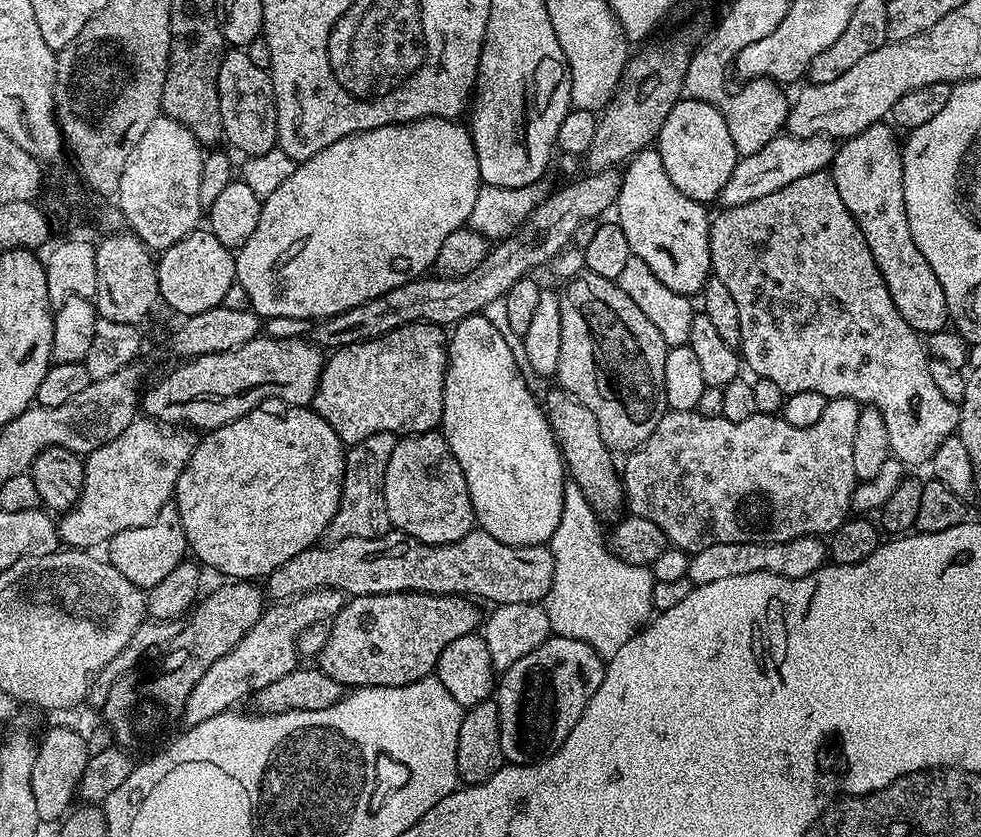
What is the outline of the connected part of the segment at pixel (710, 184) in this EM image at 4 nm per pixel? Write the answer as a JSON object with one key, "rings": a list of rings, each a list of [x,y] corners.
{"rings":[[[681,98],[674,110],[670,110],[666,122],[662,122],[658,151],[666,174],[670,174],[670,182],[674,182],[682,194],[701,202],[715,201],[719,197],[722,186],[726,186],[730,174],[734,174],[738,159],[720,109],[687,98]]]}

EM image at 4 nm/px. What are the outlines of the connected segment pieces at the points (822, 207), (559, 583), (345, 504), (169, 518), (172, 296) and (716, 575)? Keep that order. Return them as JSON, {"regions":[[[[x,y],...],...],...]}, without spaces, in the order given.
{"regions":[[[[827,171],[806,174],[806,178],[798,178],[798,182],[790,182],[790,186],[782,186],[782,190],[774,190],[774,194],[766,194],[766,198],[754,198],[754,202],[746,202],[742,206],[724,208],[711,217],[708,226],[708,241],[712,255],[712,272],[715,279],[726,282],[734,302],[738,306],[738,322],[740,323],[740,347],[738,349],[743,363],[753,372],[751,375],[765,376],[785,397],[799,392],[822,394],[829,400],[850,398],[864,406],[875,406],[886,418],[886,431],[890,433],[891,455],[904,463],[927,465],[934,458],[934,450],[946,442],[946,438],[957,435],[960,427],[960,406],[950,402],[938,390],[934,378],[930,378],[928,361],[930,359],[925,341],[921,333],[915,332],[898,314],[898,306],[890,298],[890,290],[884,284],[882,274],[874,262],[874,254],[870,254],[870,246],[866,246],[866,238],[858,226],[858,222],[846,210],[846,202],[842,202],[838,194],[838,186],[834,186],[831,175]]],[[[571,478],[565,479],[562,515],[548,543],[554,558],[554,582],[551,583],[542,607],[547,612],[551,630],[555,635],[584,641],[599,653],[601,659],[609,660],[651,619],[655,580],[649,567],[622,562],[611,552],[599,520],[599,515],[586,501],[582,488]]],[[[394,432],[370,434],[370,438],[362,438],[362,442],[351,445],[345,451],[342,498],[323,535],[328,544],[337,544],[346,538],[378,538],[390,531],[384,501],[384,475],[397,439],[397,433]]],[[[170,502],[158,510],[158,514],[146,526],[134,526],[130,530],[122,530],[114,534],[114,538],[106,545],[106,559],[109,564],[122,574],[122,578],[127,578],[129,582],[134,582],[141,590],[147,590],[158,586],[174,566],[178,566],[186,559],[189,551],[188,539],[182,530],[182,518],[178,514],[175,503]]],[[[195,230],[189,233],[188,236],[182,238],[181,241],[174,243],[168,249],[159,253],[158,259],[156,260],[156,273],[158,274],[158,290],[160,291],[160,300],[163,303],[168,303],[170,307],[176,312],[181,312],[181,317],[187,318],[194,314],[202,314],[202,310],[210,310],[211,308],[221,307],[225,303],[224,300],[228,296],[228,291],[234,288],[236,284],[236,257],[233,249],[222,246],[222,242],[218,242],[218,238],[214,238],[214,234],[207,230]]],[[[803,536],[777,544],[718,542],[691,553],[687,577],[693,585],[718,582],[722,578],[734,578],[734,574],[755,572],[769,572],[786,578],[806,578],[806,574],[814,574],[814,570],[824,567],[828,559],[828,545],[819,536]]]]}

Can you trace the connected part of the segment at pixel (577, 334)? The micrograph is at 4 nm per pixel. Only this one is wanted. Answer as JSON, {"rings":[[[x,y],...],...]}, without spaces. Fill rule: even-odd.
{"rings":[[[585,271],[583,275],[574,277],[560,292],[562,351],[558,354],[558,370],[555,379],[560,380],[559,387],[574,398],[578,398],[578,402],[582,402],[582,406],[590,406],[594,418],[598,418],[598,430],[602,430],[602,442],[606,442],[606,446],[612,449],[613,453],[627,454],[640,448],[642,442],[646,442],[646,438],[650,438],[650,434],[654,434],[654,426],[658,426],[658,422],[662,422],[665,412],[669,411],[666,402],[666,354],[669,346],[662,338],[662,334],[658,334],[658,326],[654,326],[654,322],[650,322],[650,318],[646,318],[646,314],[642,314],[642,310],[638,310],[638,306],[634,306],[634,301],[620,289],[619,283],[615,279],[608,280],[590,271]]]}

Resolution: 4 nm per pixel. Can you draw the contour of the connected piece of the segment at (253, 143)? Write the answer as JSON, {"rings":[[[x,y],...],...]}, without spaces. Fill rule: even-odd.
{"rings":[[[228,50],[222,58],[222,70],[218,70],[218,102],[222,110],[224,140],[232,143],[245,157],[266,154],[277,147],[276,95],[269,69],[254,66],[247,51]]]}

